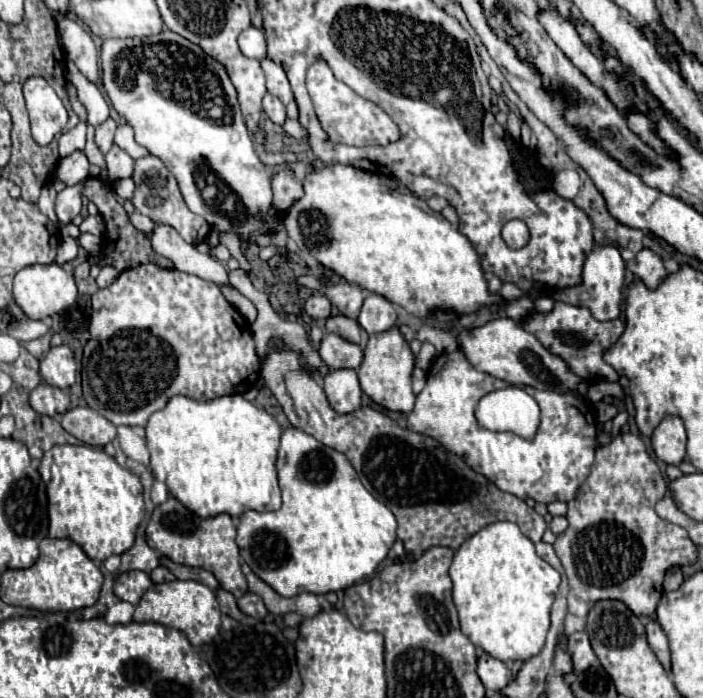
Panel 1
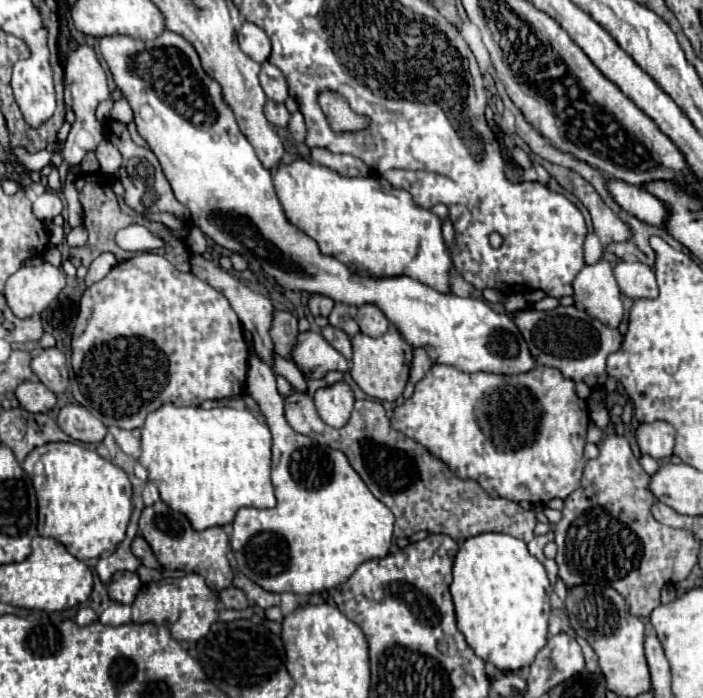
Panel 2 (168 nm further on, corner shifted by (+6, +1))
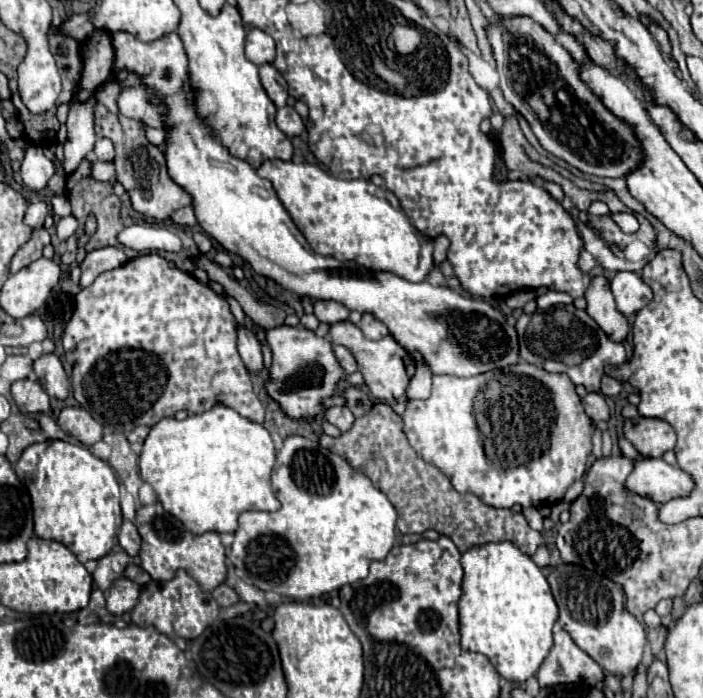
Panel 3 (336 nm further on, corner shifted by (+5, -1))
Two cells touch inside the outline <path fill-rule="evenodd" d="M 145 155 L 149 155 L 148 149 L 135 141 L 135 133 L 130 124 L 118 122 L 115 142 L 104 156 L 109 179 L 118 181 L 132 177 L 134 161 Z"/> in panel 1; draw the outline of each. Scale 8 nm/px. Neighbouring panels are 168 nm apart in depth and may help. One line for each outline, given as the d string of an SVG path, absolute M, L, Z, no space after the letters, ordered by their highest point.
M118 122L115 131L115 142L120 149L126 151L132 159L136 160L149 155L148 149L135 141L135 133L129 123Z
M113 143L112 148L109 148L109 151L105 153L104 159L106 160L108 177L110 177L109 179L112 179L112 181L132 177L135 160L115 143Z

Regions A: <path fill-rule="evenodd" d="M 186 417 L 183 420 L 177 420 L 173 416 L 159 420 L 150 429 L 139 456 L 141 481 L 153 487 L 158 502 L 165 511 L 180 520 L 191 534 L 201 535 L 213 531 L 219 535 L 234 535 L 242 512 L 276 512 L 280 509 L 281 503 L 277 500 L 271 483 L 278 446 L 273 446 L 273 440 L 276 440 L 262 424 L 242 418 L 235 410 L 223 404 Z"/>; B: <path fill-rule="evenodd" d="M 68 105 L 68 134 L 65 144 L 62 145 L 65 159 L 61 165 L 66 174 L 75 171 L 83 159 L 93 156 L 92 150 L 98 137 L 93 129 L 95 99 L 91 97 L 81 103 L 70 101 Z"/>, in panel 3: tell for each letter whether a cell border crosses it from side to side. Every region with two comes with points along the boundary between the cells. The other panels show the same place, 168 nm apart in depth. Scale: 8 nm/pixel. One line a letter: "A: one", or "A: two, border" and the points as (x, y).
A: one
B: one

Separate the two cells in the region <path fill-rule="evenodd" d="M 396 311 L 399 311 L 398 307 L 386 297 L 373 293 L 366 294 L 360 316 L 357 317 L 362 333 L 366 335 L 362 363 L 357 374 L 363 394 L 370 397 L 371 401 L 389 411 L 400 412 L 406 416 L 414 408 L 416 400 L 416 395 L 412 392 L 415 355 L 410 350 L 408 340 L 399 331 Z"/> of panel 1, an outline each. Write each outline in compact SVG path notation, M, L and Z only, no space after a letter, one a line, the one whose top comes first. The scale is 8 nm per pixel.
M368 293L365 296L360 316L357 322L361 327L362 333L366 337L372 334L388 331L391 327L398 325L396 321L396 311L399 311L395 304L388 301L382 295Z
M395 325L378 334L366 337L363 345L363 358L357 370L358 380L363 394L371 401L382 405L389 411L409 414L414 408L416 395L412 392L412 373L415 369L415 355L410 350L408 340L405 339L399 326Z

